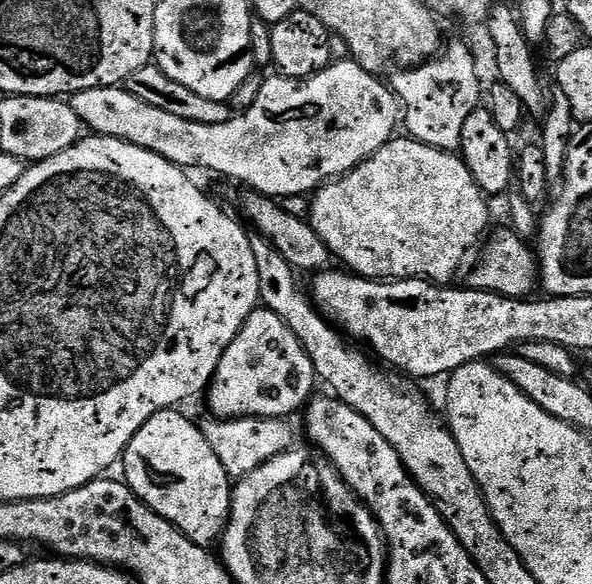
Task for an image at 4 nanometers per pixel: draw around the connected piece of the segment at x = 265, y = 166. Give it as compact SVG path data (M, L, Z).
M331 62L329 67L307 79L277 78L264 80L250 108L239 115L237 112L220 125L184 121L184 117L176 117L165 109L156 109L156 105L148 105L148 101L140 101L140 97L122 85L84 89L69 96L68 102L76 117L80 117L83 128L95 135L143 147L183 169L203 167L206 171L215 171L226 179L243 183L243 188L271 197L313 193L331 179L347 175L395 138L397 131L394 130L400 127L400 104L393 90L387 84L385 87L377 74L366 72L356 62Z

